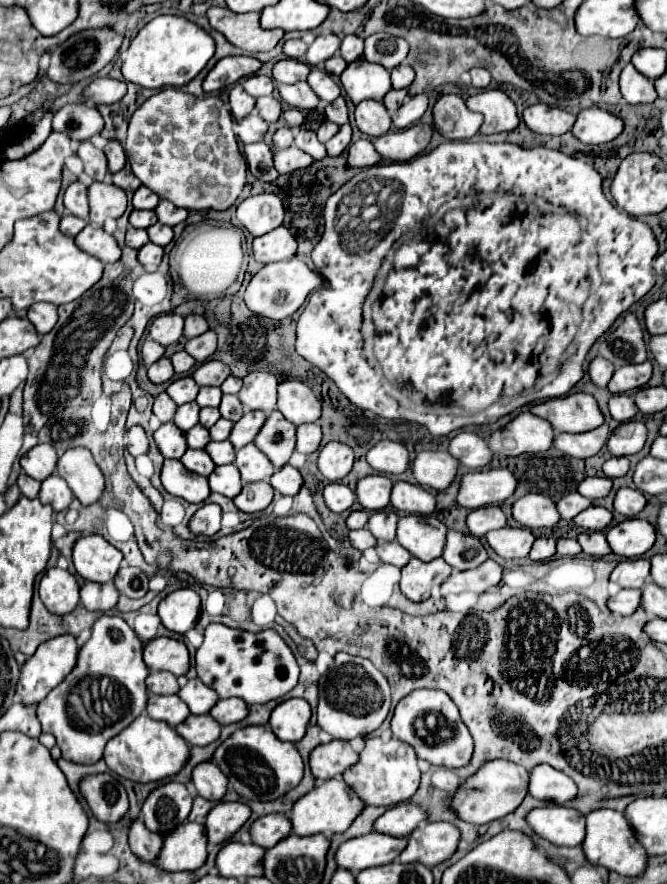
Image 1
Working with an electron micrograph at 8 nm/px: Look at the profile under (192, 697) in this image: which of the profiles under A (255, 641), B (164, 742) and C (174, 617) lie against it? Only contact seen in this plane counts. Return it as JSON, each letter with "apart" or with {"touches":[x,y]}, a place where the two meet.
{"A":{"touches":[208,686]},"B":"apart","C":"apart"}

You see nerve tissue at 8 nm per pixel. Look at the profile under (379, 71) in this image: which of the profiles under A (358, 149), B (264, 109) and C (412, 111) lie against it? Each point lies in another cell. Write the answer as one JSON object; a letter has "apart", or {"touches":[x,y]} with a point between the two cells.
{"A":"apart","B":"apart","C":"apart"}

